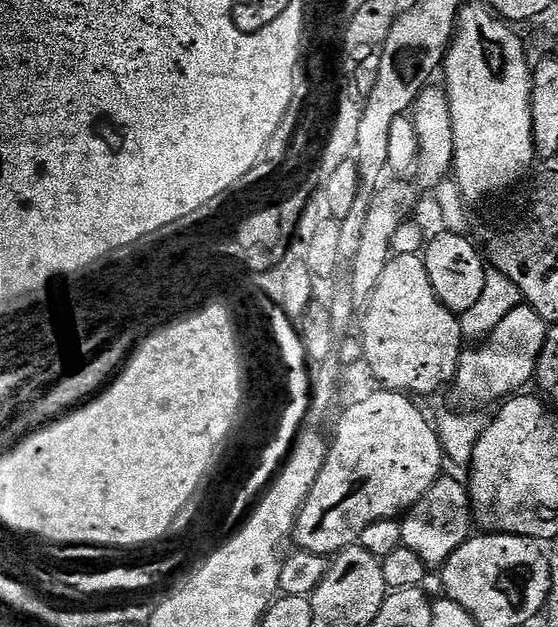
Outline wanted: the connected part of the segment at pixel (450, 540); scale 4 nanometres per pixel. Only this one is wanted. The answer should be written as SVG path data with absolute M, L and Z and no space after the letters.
M450 473L444 474L425 492L421 501L417 501L415 506L402 516L401 522L403 524L403 546L413 549L413 553L417 553L417 557L421 557L421 561L425 561L428 568L442 568L443 564L447 562L447 558L473 534L471 499L464 480L462 478L461 480L454 479Z

